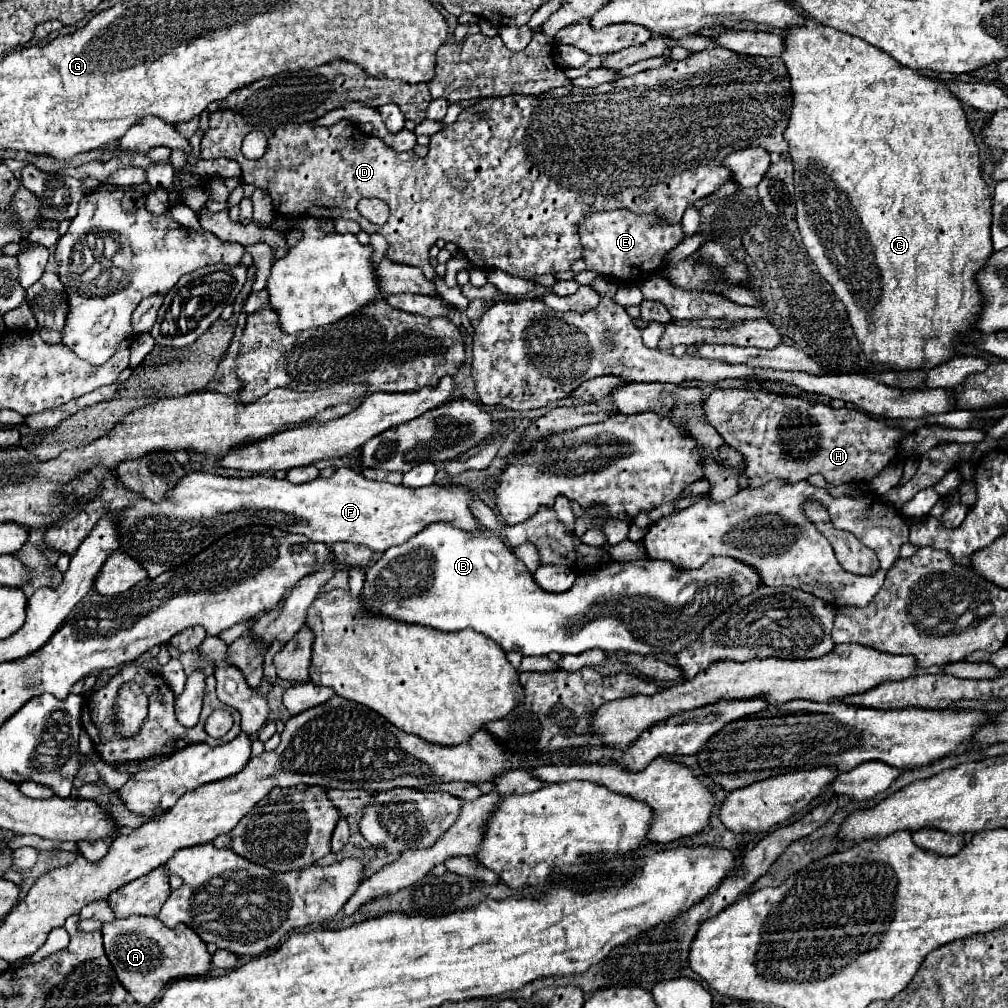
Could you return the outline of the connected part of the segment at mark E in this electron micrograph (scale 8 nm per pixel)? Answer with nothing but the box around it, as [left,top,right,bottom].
[580,210,684,282]

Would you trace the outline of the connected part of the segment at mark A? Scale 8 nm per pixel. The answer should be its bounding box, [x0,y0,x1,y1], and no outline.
[102,916,212,1006]

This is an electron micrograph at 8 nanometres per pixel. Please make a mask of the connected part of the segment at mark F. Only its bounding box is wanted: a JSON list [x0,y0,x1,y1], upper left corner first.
[44,466,486,578]

